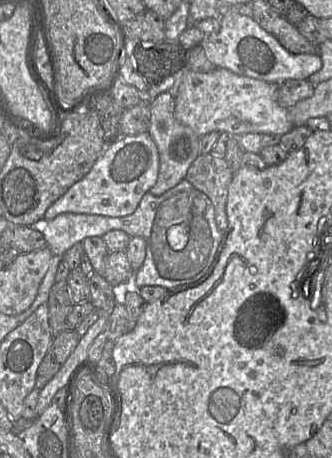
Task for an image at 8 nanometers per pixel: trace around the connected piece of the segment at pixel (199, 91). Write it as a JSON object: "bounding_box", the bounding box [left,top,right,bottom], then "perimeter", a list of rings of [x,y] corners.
{"bounding_box":[175,67,294,137],"perimeter":[[[184,67],[183,81],[175,99],[175,116],[180,123],[191,128],[200,137],[213,131],[227,136],[266,133],[280,137],[294,128],[289,120],[288,109],[278,102],[277,83],[240,75],[221,67],[216,67],[209,72],[195,72]]]}

